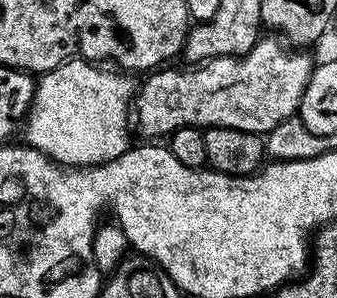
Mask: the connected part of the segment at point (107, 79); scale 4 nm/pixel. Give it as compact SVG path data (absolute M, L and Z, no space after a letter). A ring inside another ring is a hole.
M81 58L68 60L50 72L41 73L24 121L25 143L63 166L106 164L131 147L135 95L133 75Z

